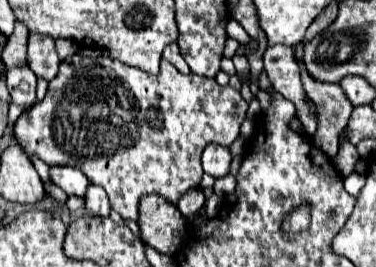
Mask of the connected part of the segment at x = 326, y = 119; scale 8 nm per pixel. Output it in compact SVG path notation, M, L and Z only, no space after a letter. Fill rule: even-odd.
M298 43L294 47L294 51L296 51L296 61L300 63L304 91L318 107L318 129L312 135L312 139L330 159L334 159L338 155L340 131L348 125L352 105L346 99L346 95L342 93L338 83L318 83L318 79L312 79L304 71L304 61L302 61L304 43Z

